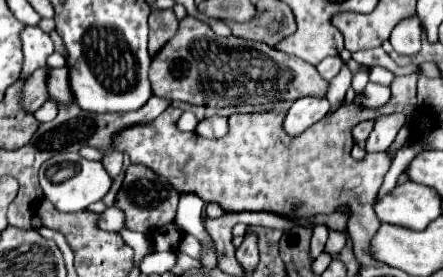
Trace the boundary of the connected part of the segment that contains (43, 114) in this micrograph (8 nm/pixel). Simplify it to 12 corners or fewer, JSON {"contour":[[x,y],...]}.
{"contour":[[53,103],[41,105],[35,119],[47,123],[57,115],[57,105]]}

